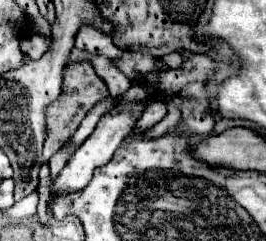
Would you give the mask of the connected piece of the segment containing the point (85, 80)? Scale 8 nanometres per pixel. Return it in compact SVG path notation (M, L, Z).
M81 61L81 63L75 63L71 67L65 69L65 75L63 75L63 87L61 87L61 97L51 105L47 107L47 127L49 127L49 137L45 141L45 149L43 149L43 165L41 165L41 175L39 175L39 185L37 187L39 191L39 202L37 206L37 215L39 215L39 221L41 223L47 223L49 219L48 207L49 200L51 198L50 185L52 183L49 175L49 159L53 153L57 153L61 149L61 145L77 131L79 123L83 121L83 117L87 115L87 111L103 97L107 97L109 91L107 91L107 85L97 77L95 69L91 63L87 61Z

